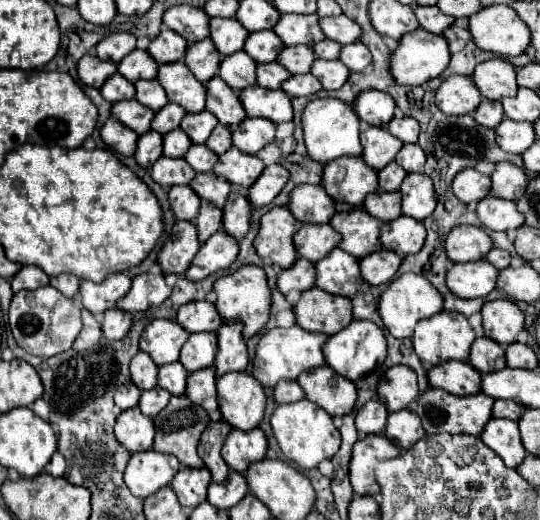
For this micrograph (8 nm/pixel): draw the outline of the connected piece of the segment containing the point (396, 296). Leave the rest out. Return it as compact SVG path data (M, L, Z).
M404 273L398 279L394 279L388 285L388 289L382 293L380 305L378 305L378 313L382 317L382 323L386 325L390 335L394 335L396 339L412 337L414 325L420 319L428 319L440 311L442 311L442 297L438 295L438 291L434 291L434 287L430 287L428 279L424 279L416 273Z

